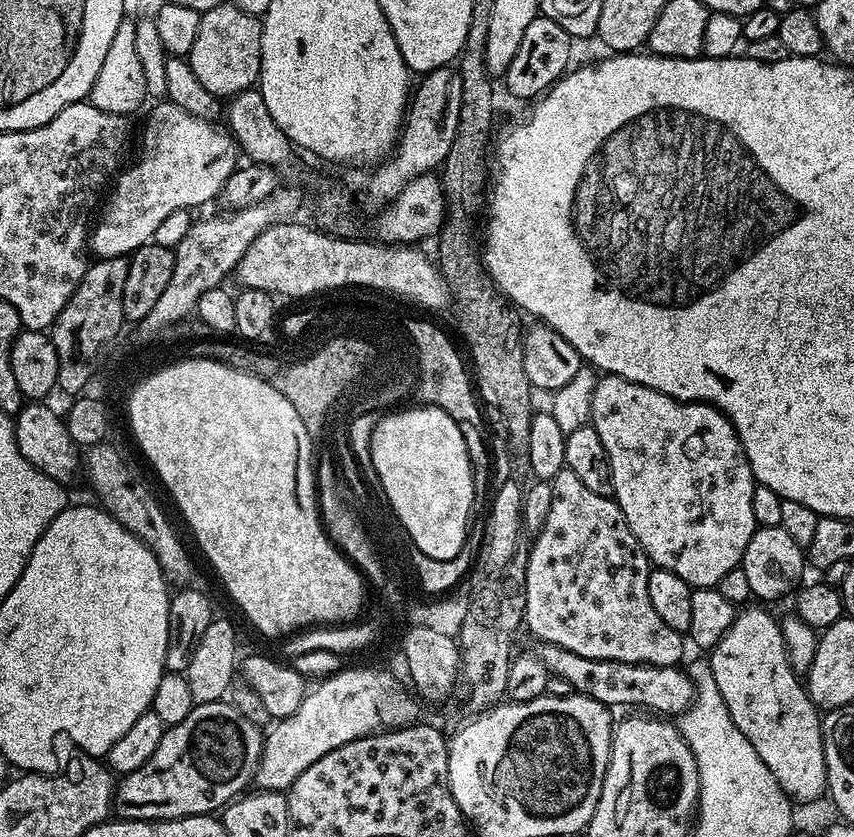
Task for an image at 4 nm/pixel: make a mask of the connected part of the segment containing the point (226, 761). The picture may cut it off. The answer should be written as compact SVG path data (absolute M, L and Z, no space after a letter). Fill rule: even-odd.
M215 700L205 704L196 704L186 715L186 718L182 719L182 722L178 722L172 727L165 727L162 742L158 742L158 750L154 750L154 754L150 754L150 758L146 758L146 762L142 766L138 766L138 770L127 773L117 783L114 801L115 815L121 820L181 820L184 816L207 816L219 813L225 805L237 799L247 789L244 788L247 784L253 783L256 767L264 749L264 737L265 733L262 731L261 725L250 722L250 718L242 718L242 714L230 702Z

